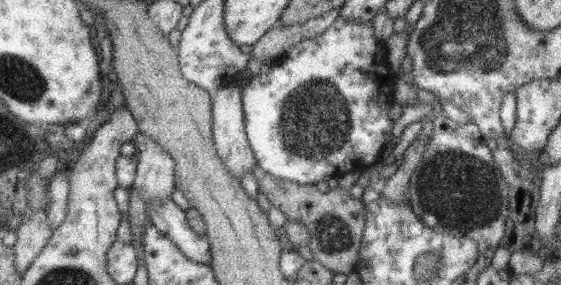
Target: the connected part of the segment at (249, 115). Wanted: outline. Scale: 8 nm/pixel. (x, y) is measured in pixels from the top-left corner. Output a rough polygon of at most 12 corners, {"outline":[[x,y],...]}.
{"outline":[[338,16],[241,87],[262,170],[360,174],[396,76]]}

